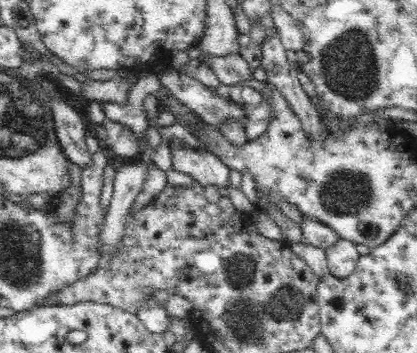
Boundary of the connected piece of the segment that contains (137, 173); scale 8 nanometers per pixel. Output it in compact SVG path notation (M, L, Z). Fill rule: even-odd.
M153 159L150 163L140 160L115 170L113 196L108 205L105 229L102 230L102 238L106 241L104 252L117 247L124 231L124 217L128 209L134 206L152 168L158 168Z

